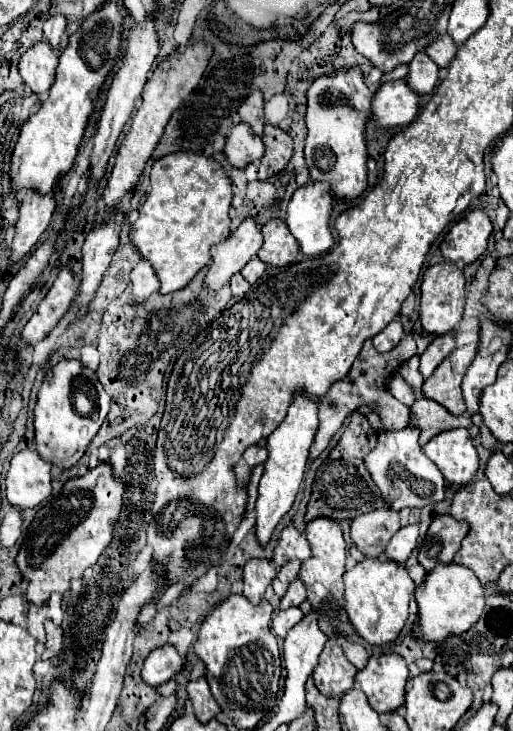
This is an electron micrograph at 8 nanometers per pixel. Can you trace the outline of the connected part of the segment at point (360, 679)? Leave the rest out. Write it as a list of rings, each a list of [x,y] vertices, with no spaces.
[[[395,654],[371,656],[367,666],[355,676],[357,686],[365,692],[371,708],[379,714],[389,714],[405,702],[407,678],[407,664]]]

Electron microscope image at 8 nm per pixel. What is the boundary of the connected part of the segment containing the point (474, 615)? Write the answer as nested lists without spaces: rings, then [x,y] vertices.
[[[437,564],[431,572],[427,572],[423,584],[415,590],[415,600],[419,606],[419,628],[415,628],[415,636],[423,636],[423,640],[441,642],[449,634],[467,632],[479,618],[485,608],[485,590],[475,578],[473,570],[461,564]]]

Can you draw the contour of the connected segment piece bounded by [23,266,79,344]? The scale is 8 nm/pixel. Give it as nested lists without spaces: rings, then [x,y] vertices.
[[[63,266],[57,280],[53,282],[45,298],[39,302],[37,310],[25,324],[23,340],[27,340],[29,344],[37,344],[39,340],[43,340],[71,308],[71,300],[75,298],[77,288],[79,280],[69,272],[69,266]]]

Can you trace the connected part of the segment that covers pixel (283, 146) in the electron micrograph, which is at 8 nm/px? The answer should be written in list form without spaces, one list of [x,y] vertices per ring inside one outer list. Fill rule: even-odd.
[[[265,124],[263,144],[265,144],[265,154],[259,164],[259,180],[269,180],[273,174],[281,172],[287,166],[293,154],[293,140],[281,128]]]

